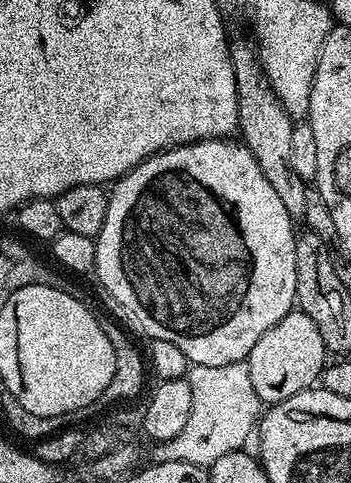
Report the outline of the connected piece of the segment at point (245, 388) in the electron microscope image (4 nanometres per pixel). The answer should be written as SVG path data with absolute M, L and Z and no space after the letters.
M246 361L224 363L224 367L190 365L188 380L192 387L192 412L188 414L188 423L184 423L184 431L180 431L176 439L161 442L155 448L158 450L153 460L183 461L208 467L216 463L220 455L228 455L245 446L260 420L260 402L256 387L252 387L252 375Z

